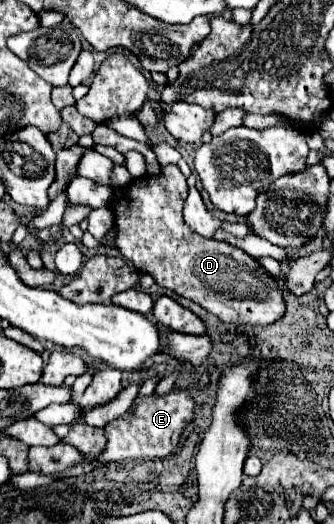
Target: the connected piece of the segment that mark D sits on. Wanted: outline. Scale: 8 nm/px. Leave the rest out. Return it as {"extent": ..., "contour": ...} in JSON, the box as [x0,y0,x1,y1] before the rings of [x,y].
{"extent":[108,165,286,325],"contour":[[[164,165],[158,175],[132,179],[126,187],[116,189],[108,209],[114,213],[116,245],[122,257],[138,271],[148,271],[156,285],[198,303],[226,323],[270,325],[278,321],[286,311],[282,291],[256,259],[234,245],[206,239],[186,227],[182,203],[188,191],[178,165]]]}

